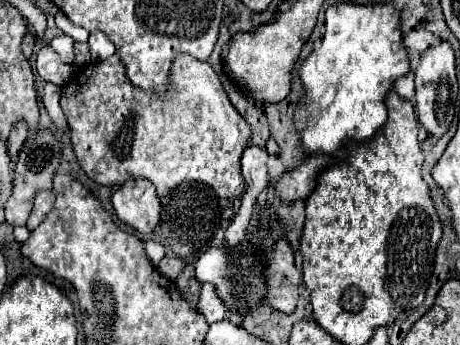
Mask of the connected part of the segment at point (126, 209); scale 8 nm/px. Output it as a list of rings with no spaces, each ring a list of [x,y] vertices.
[[[129,179],[111,195],[111,205],[119,221],[139,233],[151,233],[159,223],[161,203],[155,185],[147,179]]]

